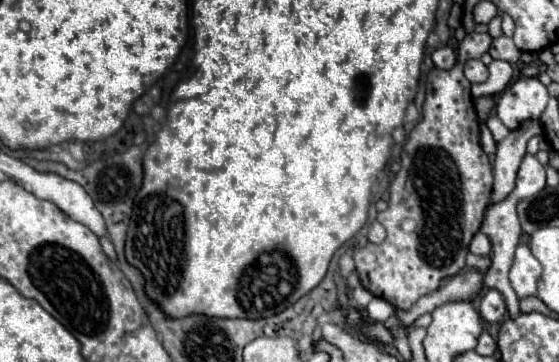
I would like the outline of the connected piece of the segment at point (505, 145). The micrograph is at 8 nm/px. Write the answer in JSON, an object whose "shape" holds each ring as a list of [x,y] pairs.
{"shape":[[[529,120],[521,124],[517,130],[511,130],[505,140],[497,144],[497,154],[493,162],[493,194],[491,202],[501,202],[509,196],[513,190],[515,178],[517,178],[517,168],[525,156],[525,146],[529,138],[537,136],[543,132],[543,126],[539,120]]]}

